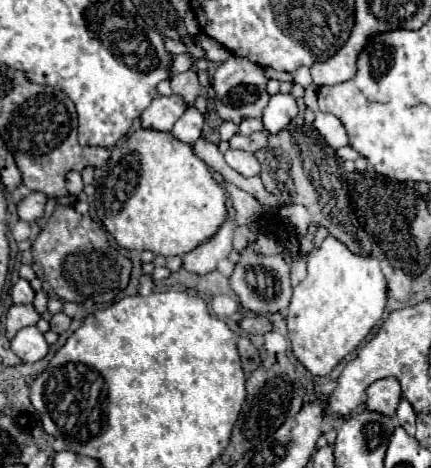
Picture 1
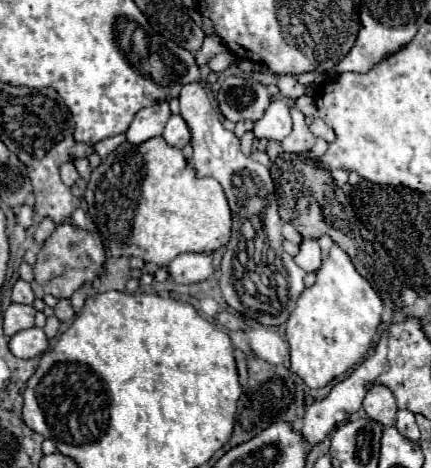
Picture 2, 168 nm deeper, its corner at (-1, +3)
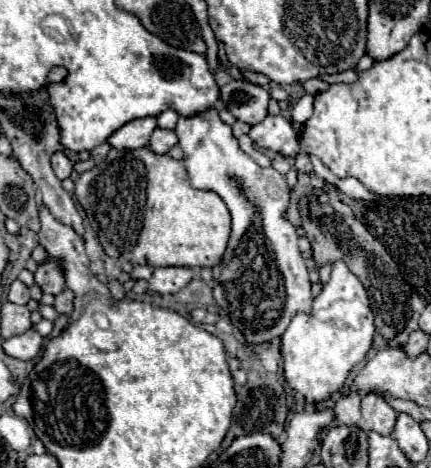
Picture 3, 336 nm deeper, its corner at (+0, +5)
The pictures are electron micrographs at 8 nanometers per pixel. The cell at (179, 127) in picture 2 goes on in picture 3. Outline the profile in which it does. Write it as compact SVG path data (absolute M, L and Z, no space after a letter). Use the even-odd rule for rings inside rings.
M154 129L148 147L156 153L156 155L166 155L174 145L176 145L176 133L174 131L166 131L166 129Z

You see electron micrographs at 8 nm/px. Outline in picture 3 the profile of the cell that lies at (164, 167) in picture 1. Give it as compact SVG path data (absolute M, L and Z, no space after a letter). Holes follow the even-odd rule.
M148 147L116 151L110 149L104 163L80 173L74 183L74 195L86 211L86 217L96 231L106 255L126 257L132 265L150 267L214 267L226 249L230 235L230 213L224 201L212 191L198 191L190 185L184 165L168 155L158 157Z

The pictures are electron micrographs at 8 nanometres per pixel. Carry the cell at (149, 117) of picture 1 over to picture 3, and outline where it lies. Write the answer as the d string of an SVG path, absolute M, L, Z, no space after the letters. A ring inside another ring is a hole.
M142 117L128 121L118 131L114 131L106 141L114 149L138 149L148 145L148 137L156 129L156 117Z

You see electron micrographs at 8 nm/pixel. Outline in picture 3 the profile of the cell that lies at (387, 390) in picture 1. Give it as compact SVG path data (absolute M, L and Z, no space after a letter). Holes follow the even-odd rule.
M374 393L362 397L362 419L358 427L364 431L376 431L380 435L390 435L396 423L396 411Z

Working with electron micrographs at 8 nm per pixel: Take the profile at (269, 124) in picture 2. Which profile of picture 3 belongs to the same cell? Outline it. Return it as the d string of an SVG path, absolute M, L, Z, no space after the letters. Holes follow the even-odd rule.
M268 115L262 123L254 125L248 135L258 147L272 149L284 157L296 157L300 153L296 131L292 123L282 115Z

